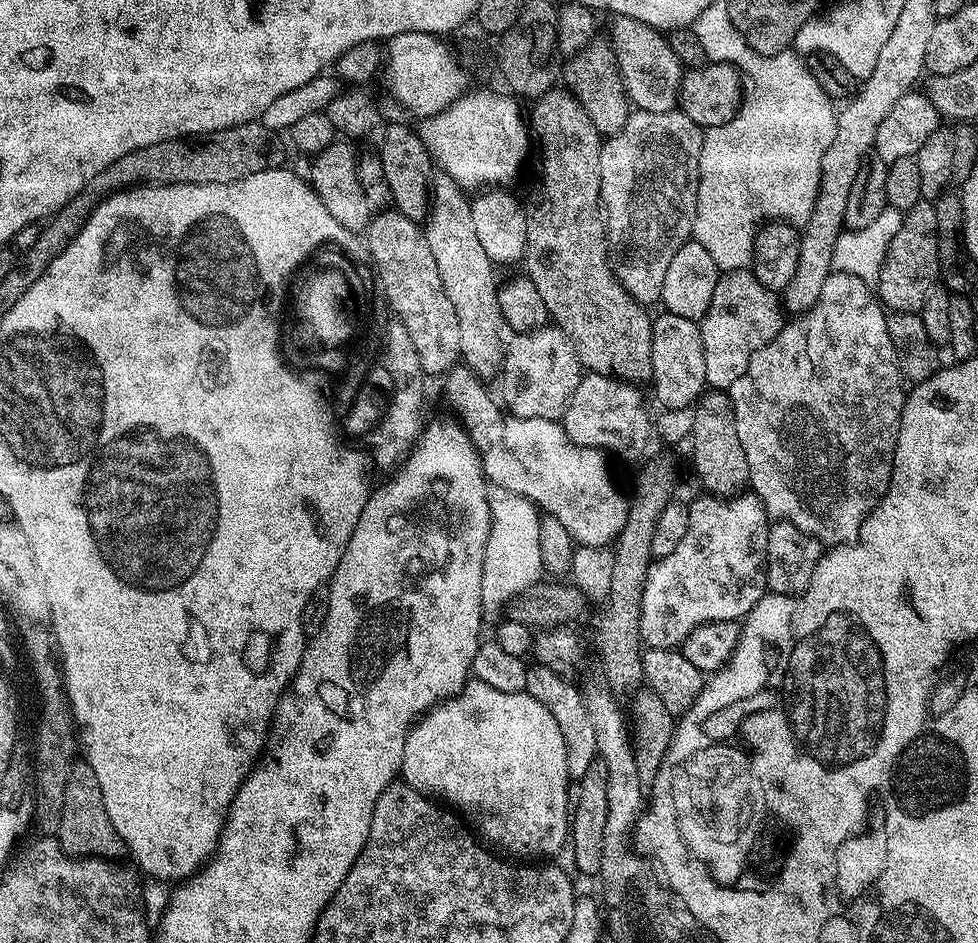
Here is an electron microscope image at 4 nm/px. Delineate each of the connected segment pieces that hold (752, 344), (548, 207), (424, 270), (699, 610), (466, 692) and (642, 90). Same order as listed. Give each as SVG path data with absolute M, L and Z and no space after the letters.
M751 270L724 272L718 286L714 286L714 298L710 298L710 310L699 321L702 334L702 354L706 354L707 387L727 390L746 374L750 358L774 339L784 328L785 313L777 293L762 286Z
M552 87L550 91L535 97L533 104L536 105L532 108L532 120L530 116L530 132L534 137L535 147L536 144L540 147L540 180L544 183L544 209L541 210L540 217L537 220L535 217L529 223L528 233L526 234L526 250L524 251L522 261L523 271L534 282L535 288L538 289L538 295L542 297L542 302L546 302L546 310L548 311L551 323L563 330L566 338L570 338L570 342L576 348L576 357L580 359L581 369L601 376L615 376L617 379L629 382L641 382L640 380L644 380L644 382L651 381L653 317L651 315L648 316L649 309L645 305L640 304L621 287L616 277L612 274L612 265L608 259L608 241L604 238L604 213L600 206L601 134L594 126L594 122L590 122L590 114L586 114L586 110L582 110L582 106L577 102L576 97L563 87Z
M389 210L373 215L368 221L367 236L366 252L379 291L380 288L384 291L384 300L396 315L393 317L406 326L406 334L410 334L414 341L414 350L418 350L418 362L422 362L425 374L443 377L457 367L460 360L458 314L454 314L454 306L450 298L446 298L446 289L438 274L438 262L434 262L434 254L430 254L427 235L417 221Z
M703 494L688 504L690 526L686 538L682 538L674 554L653 559L646 574L646 586L642 590L642 622L640 639L645 649L675 648L698 625L719 620L743 621L748 611L762 599L768 588L766 570L768 564L768 526L770 517L763 502L755 494L733 494L727 498Z
M475 678L469 679L468 683L465 684L459 692L448 697L446 700L441 700L435 708L429 708L428 711L408 729L406 746L402 754L400 776L402 777L403 783L408 784L414 790L423 792L427 797L435 798L437 801L459 810L470 821L471 827L475 829L489 845L497 844L498 847L505 848L508 852L513 852L513 854L508 853L513 857L552 856L563 844L565 847L565 845L569 843L570 788L568 792L568 784L570 785L570 777L566 770L565 743L562 742L562 730L558 730L558 722L554 722L554 714L550 714L550 710L546 710L546 706L542 706L542 702L538 702L525 691L506 694L506 690L494 690L494 686L486 686L486 682Z
M617 16L611 21L610 47L620 67L620 80L628 92L629 101L642 112L671 112L677 107L682 65L670 50L667 35L659 28L646 26L629 16Z

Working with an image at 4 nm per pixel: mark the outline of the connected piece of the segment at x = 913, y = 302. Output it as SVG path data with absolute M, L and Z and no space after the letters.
M922 198L904 212L904 221L886 250L886 258L882 262L882 270L874 282L874 288L880 303L889 313L919 313L922 302L926 302L926 294L930 294L932 287L938 283L939 275L936 206Z

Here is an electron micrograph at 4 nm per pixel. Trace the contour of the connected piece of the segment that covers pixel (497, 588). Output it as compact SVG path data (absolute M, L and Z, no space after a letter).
M495 486L488 489L488 506L490 508L490 528L486 538L486 554L482 558L482 606L485 617L491 618L520 592L530 585L538 583L545 575L541 551L538 550L538 528L541 513L532 501L524 496L514 494L505 488Z

